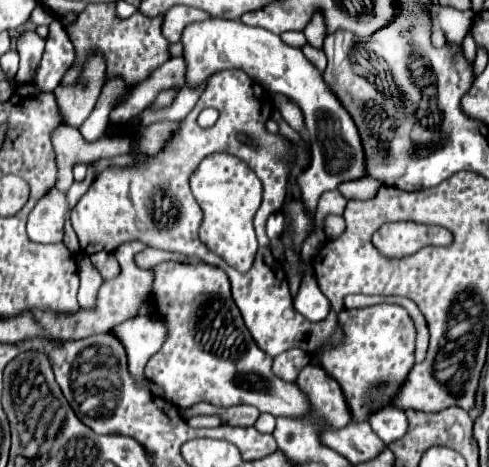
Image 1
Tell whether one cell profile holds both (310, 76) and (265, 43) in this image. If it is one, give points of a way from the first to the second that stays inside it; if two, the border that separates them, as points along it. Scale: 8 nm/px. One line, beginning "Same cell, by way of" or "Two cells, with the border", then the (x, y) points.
Same cell, by way of (284, 49)

